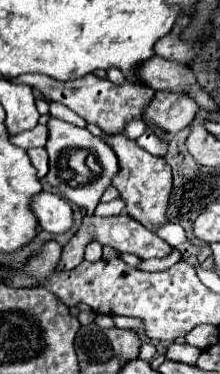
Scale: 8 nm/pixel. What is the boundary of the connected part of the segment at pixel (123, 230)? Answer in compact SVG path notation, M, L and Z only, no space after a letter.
M122 213L122 215L114 215L114 217L98 217L98 215L84 215L82 217L82 225L80 229L72 235L72 239L68 241L68 245L62 251L62 259L60 259L60 269L74 269L76 265L80 265L84 261L84 249L90 241L98 241L102 245L110 245L114 247L118 253L134 253L140 259L152 259L152 257L166 257L170 253L170 245L166 241L162 241L156 233L152 233L148 227L144 227L142 223L134 221L130 215Z

